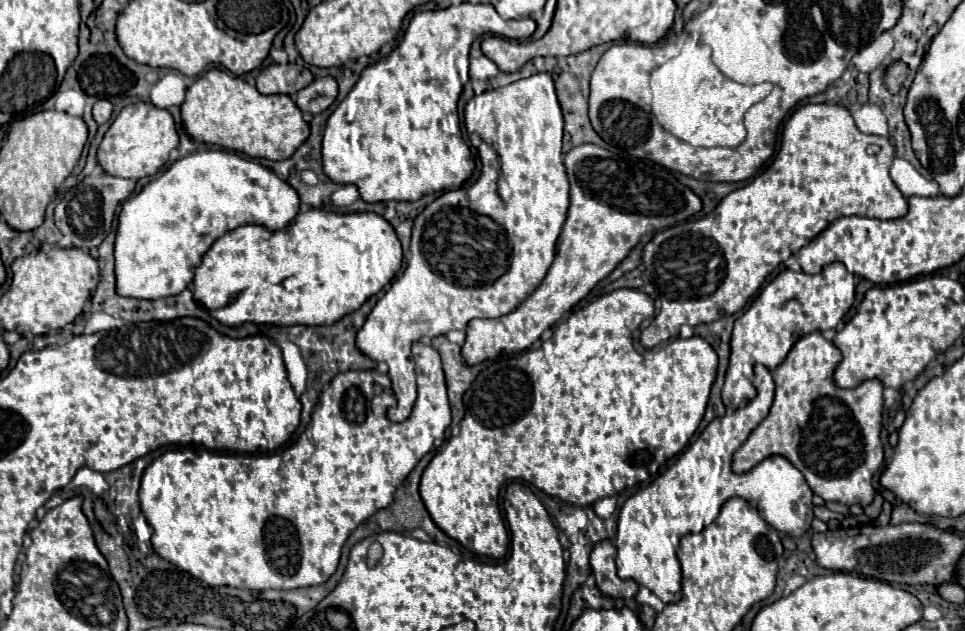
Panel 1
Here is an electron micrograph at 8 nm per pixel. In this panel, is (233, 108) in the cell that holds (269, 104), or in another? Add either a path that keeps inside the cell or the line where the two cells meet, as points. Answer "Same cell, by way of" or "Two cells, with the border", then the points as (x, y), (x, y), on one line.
Same cell, by way of (251, 108)

